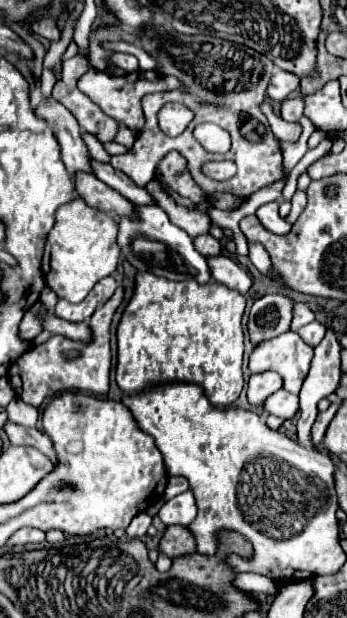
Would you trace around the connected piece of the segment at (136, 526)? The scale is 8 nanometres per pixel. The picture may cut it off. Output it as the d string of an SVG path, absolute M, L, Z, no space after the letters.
M140 513L140 515L136 515L136 517L132 519L132 523L128 525L126 535L132 537L132 539L142 537L142 535L146 535L146 529L148 529L150 525L152 525L152 515L148 515L148 513Z

